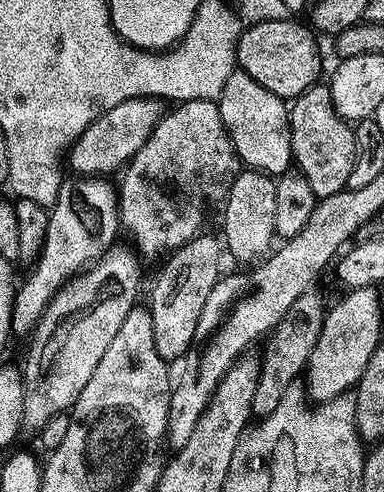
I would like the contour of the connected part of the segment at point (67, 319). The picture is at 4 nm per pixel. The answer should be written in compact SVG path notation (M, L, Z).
M115 245L104 251L86 270L87 277L78 278L75 281L77 283L72 282L66 289L60 290L44 312L30 340L32 343L27 353L27 361L21 365L25 389L24 428L41 429L53 417L70 412L77 397L81 397L81 389L85 389L89 377L93 377L93 369L97 369L97 361L101 361L105 349L109 349L109 341L113 341L113 336L117 333L117 329L121 329L125 317L129 317L129 313L137 306L138 299L135 298L139 295L138 261L140 260L134 250L126 251L119 246Z

